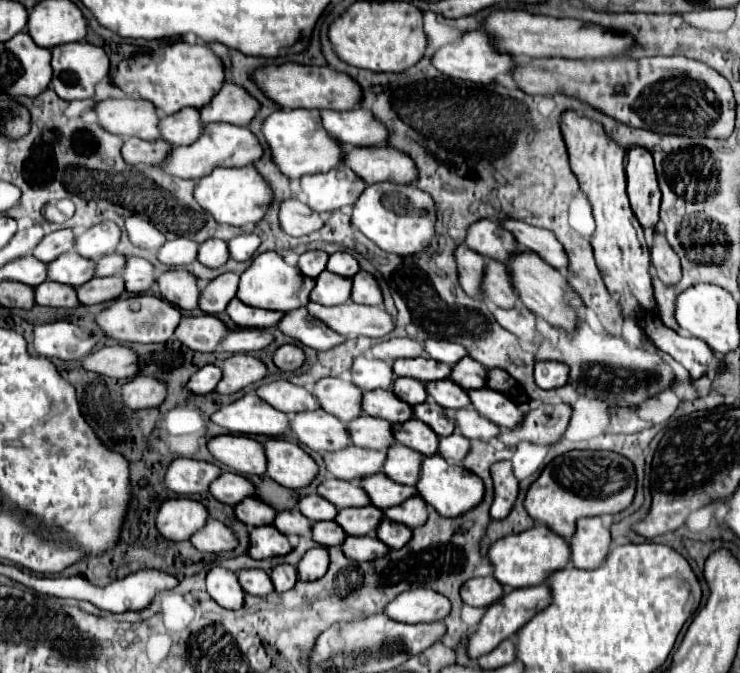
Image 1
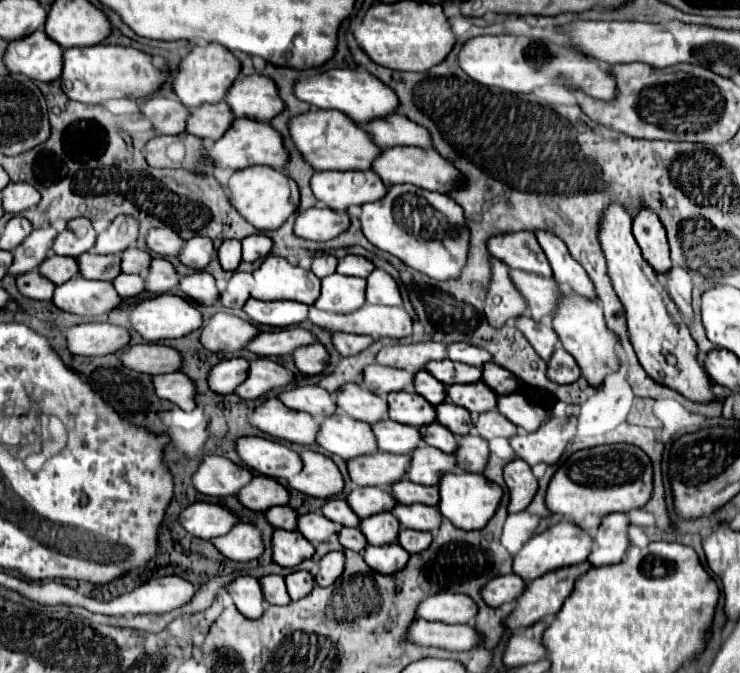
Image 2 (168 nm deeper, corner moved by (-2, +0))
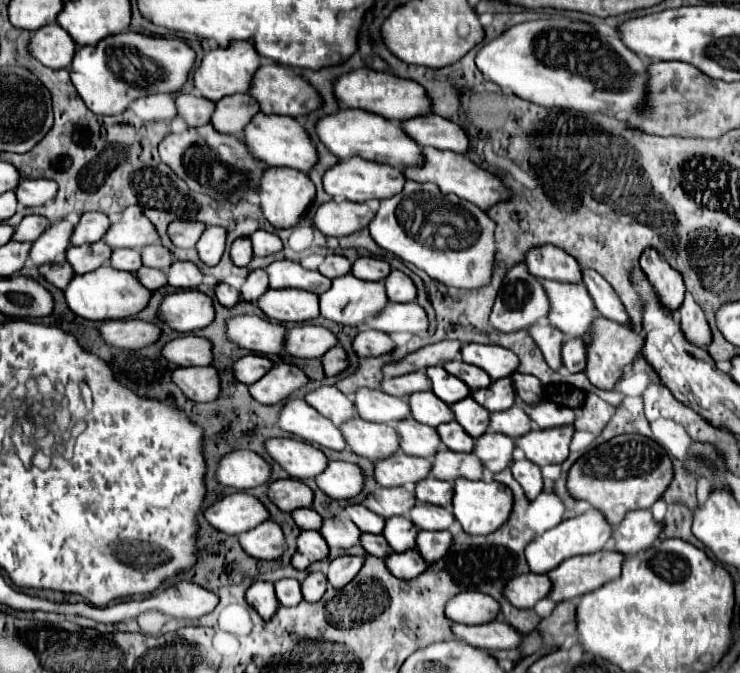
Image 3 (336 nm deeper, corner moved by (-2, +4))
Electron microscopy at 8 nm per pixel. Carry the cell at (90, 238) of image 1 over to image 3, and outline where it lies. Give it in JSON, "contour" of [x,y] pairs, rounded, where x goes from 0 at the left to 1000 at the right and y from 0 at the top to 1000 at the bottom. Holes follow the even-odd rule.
{"contour":[[[182,305],[166,314],[166,325],[147,337],[139,358],[145,358],[153,370],[174,367],[174,370],[191,373],[199,364],[215,361],[215,349],[212,349],[212,340],[207,340],[207,331],[201,331],[193,314]]]}

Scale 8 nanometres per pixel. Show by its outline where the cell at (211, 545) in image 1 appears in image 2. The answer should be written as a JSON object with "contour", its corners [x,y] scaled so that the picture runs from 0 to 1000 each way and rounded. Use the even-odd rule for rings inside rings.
{"contour":[[[336,777],[318,780],[309,792],[288,798],[285,807],[296,816],[299,825],[304,825],[312,834],[339,834],[347,831],[355,819],[353,792]]]}

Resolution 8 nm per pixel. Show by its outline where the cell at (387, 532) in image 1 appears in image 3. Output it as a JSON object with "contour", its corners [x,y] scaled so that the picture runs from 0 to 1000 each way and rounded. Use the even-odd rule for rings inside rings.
{"contour":[[[566,789],[564,795],[564,819],[577,837],[596,831],[607,819],[607,807],[612,807],[609,789]]]}

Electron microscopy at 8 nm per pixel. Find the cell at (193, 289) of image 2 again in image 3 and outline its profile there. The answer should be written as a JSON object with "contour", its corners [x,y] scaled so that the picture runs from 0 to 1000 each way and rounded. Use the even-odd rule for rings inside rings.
{"contour":[[[296,421],[296,423],[291,426],[291,438],[293,438],[293,444],[296,444],[296,450],[299,450],[301,456],[315,456],[315,453],[326,444],[323,432],[315,429],[315,426],[309,426],[309,423],[304,423],[304,421]]]}

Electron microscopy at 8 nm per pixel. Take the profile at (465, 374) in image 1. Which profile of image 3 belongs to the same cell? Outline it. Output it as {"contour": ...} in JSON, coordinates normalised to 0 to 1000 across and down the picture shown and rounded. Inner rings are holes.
{"contour":[[[696,554],[691,563],[693,563],[693,575],[704,596],[709,596],[709,599],[731,599],[734,596],[734,572],[726,560]]]}

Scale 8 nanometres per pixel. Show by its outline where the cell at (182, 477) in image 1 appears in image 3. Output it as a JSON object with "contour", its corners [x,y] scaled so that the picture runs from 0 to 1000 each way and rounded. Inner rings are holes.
{"contour":[[[315,670],[299,682],[293,712],[299,721],[318,727],[350,724],[364,718],[366,691],[342,670]]]}

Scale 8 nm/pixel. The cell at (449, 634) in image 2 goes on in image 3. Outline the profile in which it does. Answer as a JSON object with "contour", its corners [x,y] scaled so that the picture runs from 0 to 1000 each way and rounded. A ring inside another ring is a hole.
{"contour":[[[664,923],[655,929],[612,929],[615,944],[647,964],[677,967],[677,964],[699,964],[707,952],[707,941],[691,932],[682,923]]]}

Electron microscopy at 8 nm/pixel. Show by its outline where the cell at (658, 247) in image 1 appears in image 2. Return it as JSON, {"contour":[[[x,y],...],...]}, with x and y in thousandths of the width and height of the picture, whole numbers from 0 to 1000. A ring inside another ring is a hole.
{"contour":[[[907,397],[896,409],[899,409],[899,423],[901,423],[907,444],[926,465],[926,471],[934,474],[936,462],[934,462],[934,412],[931,412],[931,406],[923,397]]]}

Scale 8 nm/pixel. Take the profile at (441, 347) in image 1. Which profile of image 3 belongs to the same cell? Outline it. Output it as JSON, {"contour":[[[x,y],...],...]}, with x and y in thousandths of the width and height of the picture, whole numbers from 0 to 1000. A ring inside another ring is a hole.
{"contour":[[[634,510],[634,513],[626,513],[623,530],[634,542],[645,542],[645,545],[655,548],[666,566],[691,560],[701,545],[699,527],[682,516],[674,516],[674,513]]]}

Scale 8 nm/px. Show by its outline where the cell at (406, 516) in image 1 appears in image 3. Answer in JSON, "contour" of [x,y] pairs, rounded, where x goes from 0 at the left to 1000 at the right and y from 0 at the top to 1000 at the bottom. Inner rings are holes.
{"contour":[[[566,747],[555,756],[555,774],[574,789],[599,789],[607,786],[615,771],[612,762],[601,753],[591,753],[591,750],[580,750],[580,747]]]}

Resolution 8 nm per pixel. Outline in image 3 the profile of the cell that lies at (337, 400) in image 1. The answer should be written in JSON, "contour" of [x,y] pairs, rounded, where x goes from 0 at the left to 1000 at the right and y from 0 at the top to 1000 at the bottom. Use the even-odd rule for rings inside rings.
{"contour":[[[485,578],[480,584],[480,605],[488,623],[507,629],[536,629],[553,620],[553,599],[523,587],[515,578]]]}

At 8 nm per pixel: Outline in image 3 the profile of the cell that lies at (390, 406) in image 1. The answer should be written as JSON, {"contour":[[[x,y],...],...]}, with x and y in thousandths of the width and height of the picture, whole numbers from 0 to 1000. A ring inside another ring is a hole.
{"contour":[[[582,581],[558,584],[553,602],[555,602],[555,620],[566,629],[593,634],[596,629],[612,626],[612,611],[607,611],[607,602],[591,593],[591,587],[585,587]]]}

